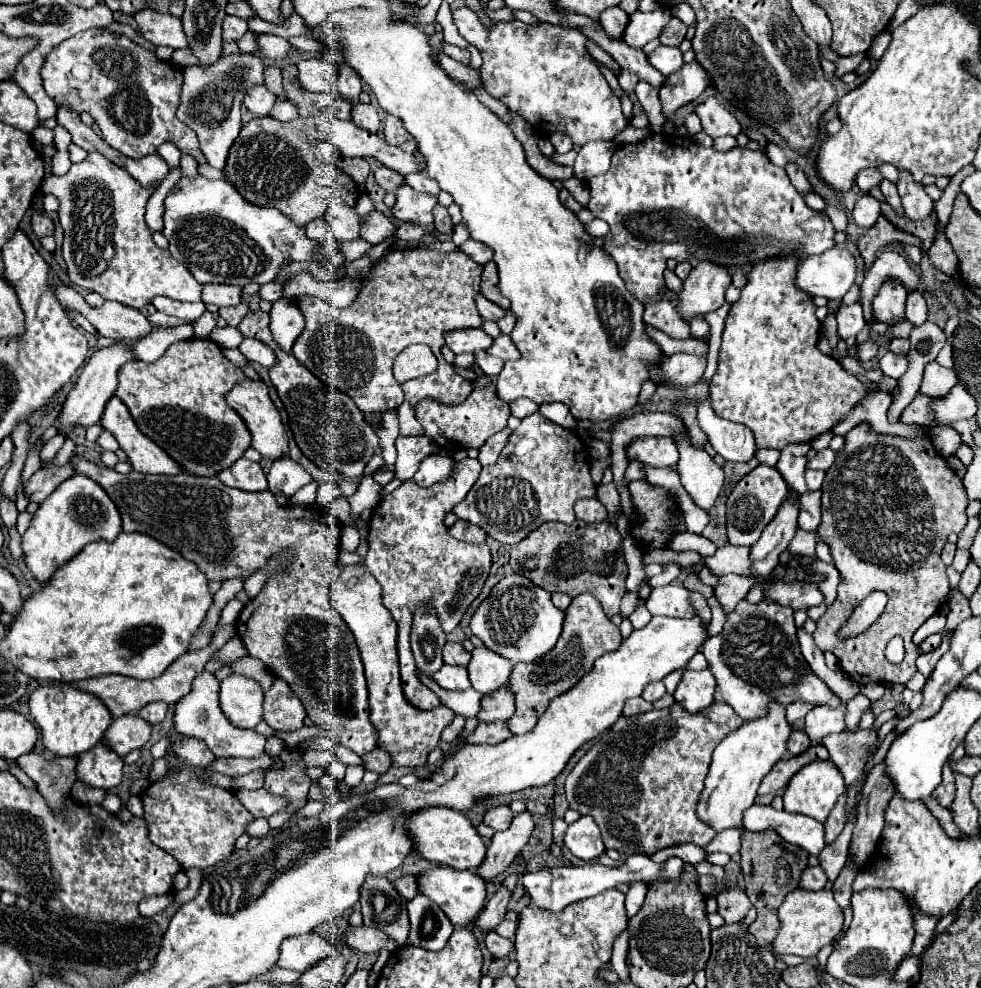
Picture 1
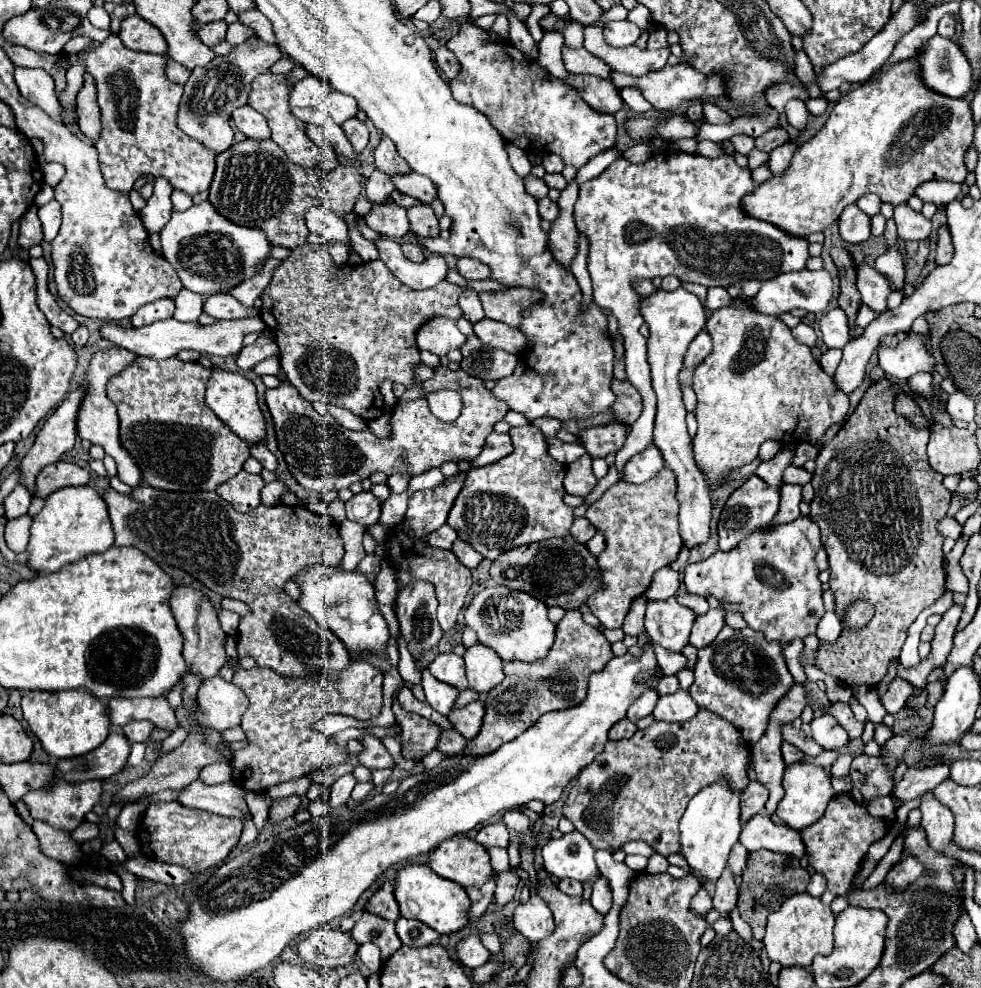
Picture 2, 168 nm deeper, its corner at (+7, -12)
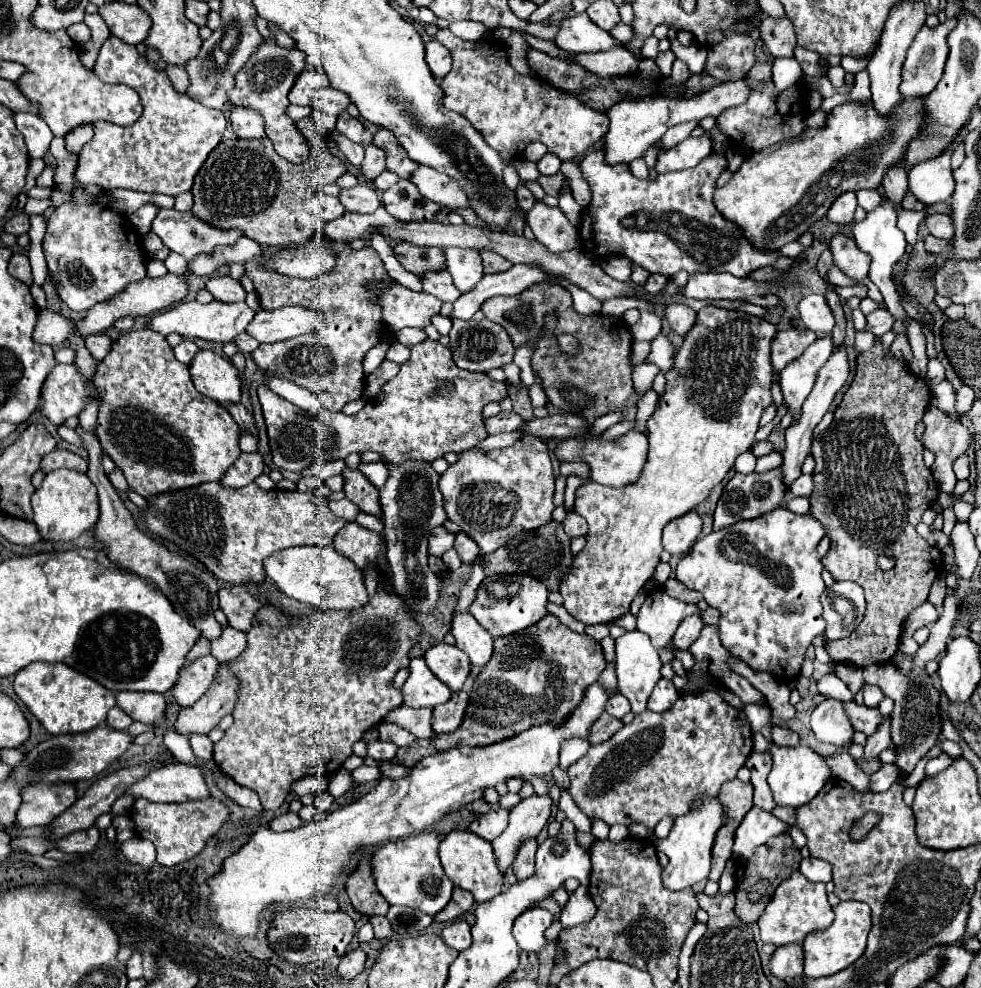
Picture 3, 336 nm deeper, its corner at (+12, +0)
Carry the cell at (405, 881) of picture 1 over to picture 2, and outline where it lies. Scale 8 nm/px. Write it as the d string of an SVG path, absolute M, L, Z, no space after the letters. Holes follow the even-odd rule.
M384 883L366 903L366 911L372 915L380 915L382 919L396 921L400 917L398 913L398 903L394 899L394 887L392 883Z

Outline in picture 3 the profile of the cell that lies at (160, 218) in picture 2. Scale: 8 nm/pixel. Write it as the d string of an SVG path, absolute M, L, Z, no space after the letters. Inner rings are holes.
M143 205L143 207L139 207L129 219L131 219L131 223L133 223L133 227L141 233L141 235L145 235L145 233L149 233L151 231L151 223L153 223L153 219L155 219L155 215L157 215L157 211L159 211L159 207L155 207L155 205Z

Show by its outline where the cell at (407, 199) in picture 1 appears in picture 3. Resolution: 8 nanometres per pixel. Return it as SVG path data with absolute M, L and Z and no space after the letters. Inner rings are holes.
M369 185L343 189L339 199L347 211L355 211L355 213L375 213L383 205L377 197L377 191Z

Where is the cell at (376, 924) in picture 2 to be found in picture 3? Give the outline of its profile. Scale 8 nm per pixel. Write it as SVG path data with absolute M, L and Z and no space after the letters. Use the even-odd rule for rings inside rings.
M373 915L373 917L369 917L369 923L373 925L373 929L375 929L375 937L377 937L377 939L385 941L385 939L389 939L389 937L393 935L393 929L391 929L391 925L389 925L389 921L387 921L385 917Z

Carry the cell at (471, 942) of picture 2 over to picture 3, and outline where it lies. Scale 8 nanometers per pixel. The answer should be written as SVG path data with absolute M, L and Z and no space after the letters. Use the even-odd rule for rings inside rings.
M457 919L453 923L449 923L443 933L441 939L455 951L465 951L471 945L471 927L467 921Z

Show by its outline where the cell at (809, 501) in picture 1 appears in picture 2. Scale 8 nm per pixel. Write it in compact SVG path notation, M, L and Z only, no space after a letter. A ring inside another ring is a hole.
M800 515L790 523L768 525L754 531L726 553L716 551L704 561L690 563L684 571L684 585L694 595L716 597L726 611L740 613L750 629L764 633L768 641L780 641L784 649L792 639L804 639L806 635L816 633L818 621L826 613L818 579L820 571L814 561L820 547L816 523L810 517ZM766 567L784 581L774 581L776 575L766 579Z

